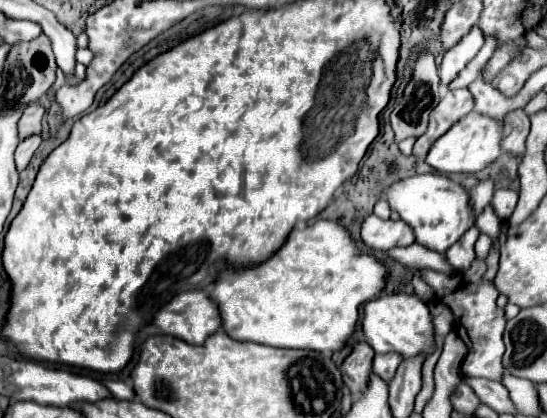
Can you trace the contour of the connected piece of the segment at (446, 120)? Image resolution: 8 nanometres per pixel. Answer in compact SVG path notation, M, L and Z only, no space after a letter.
M468 89L448 91L446 97L442 97L440 103L432 109L428 129L422 137L418 137L418 141L414 145L414 157L424 159L426 153L430 151L432 143L436 139L440 139L460 117L464 117L472 109L474 109L474 99Z

